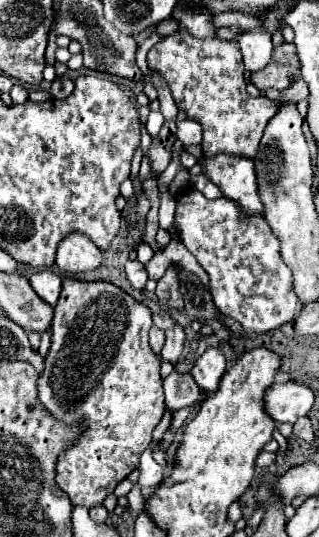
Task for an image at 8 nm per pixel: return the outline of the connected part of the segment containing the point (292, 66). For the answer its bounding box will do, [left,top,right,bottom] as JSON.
[250,43,300,91]

